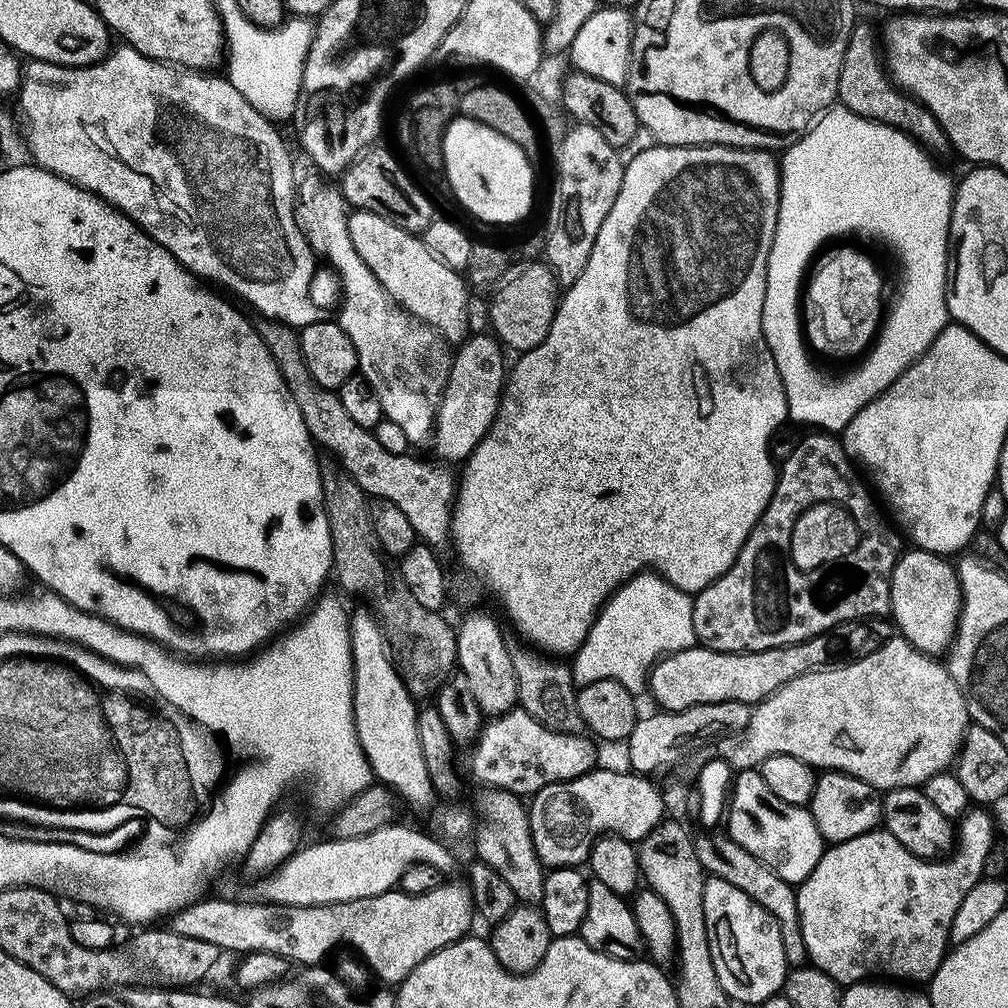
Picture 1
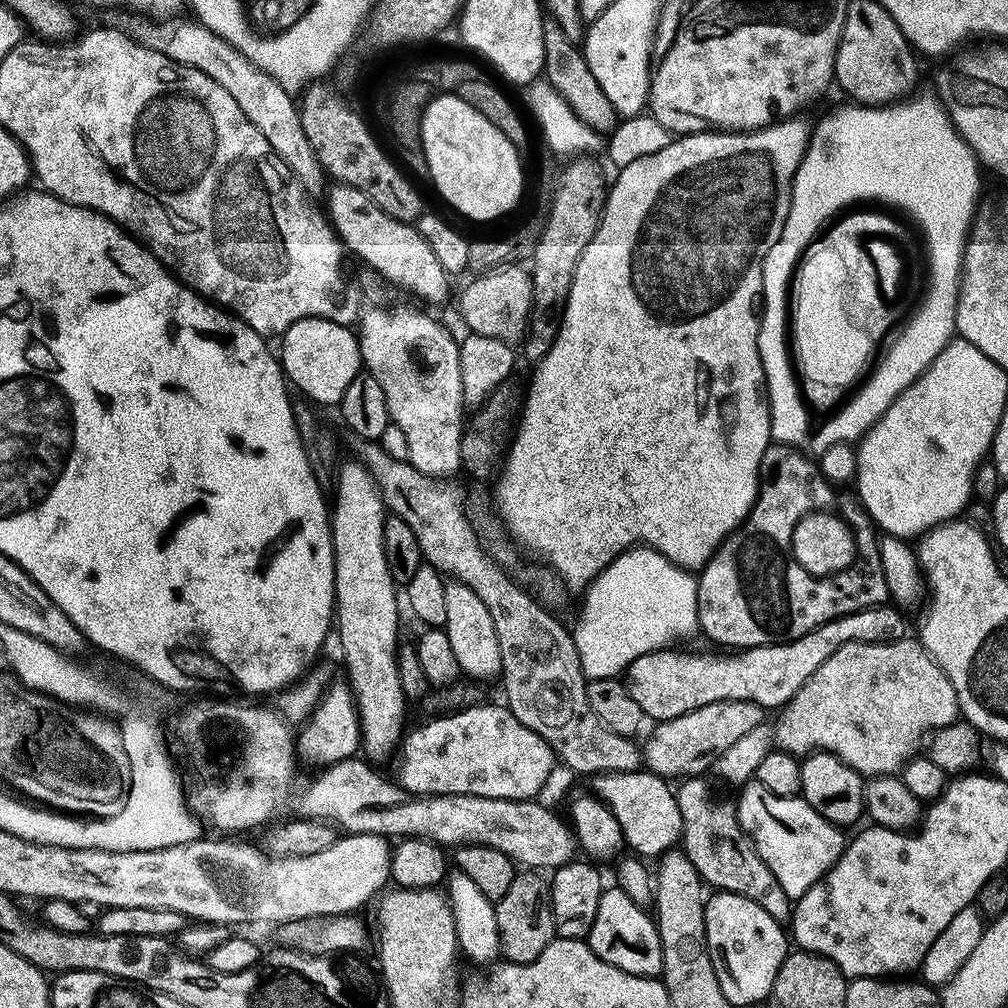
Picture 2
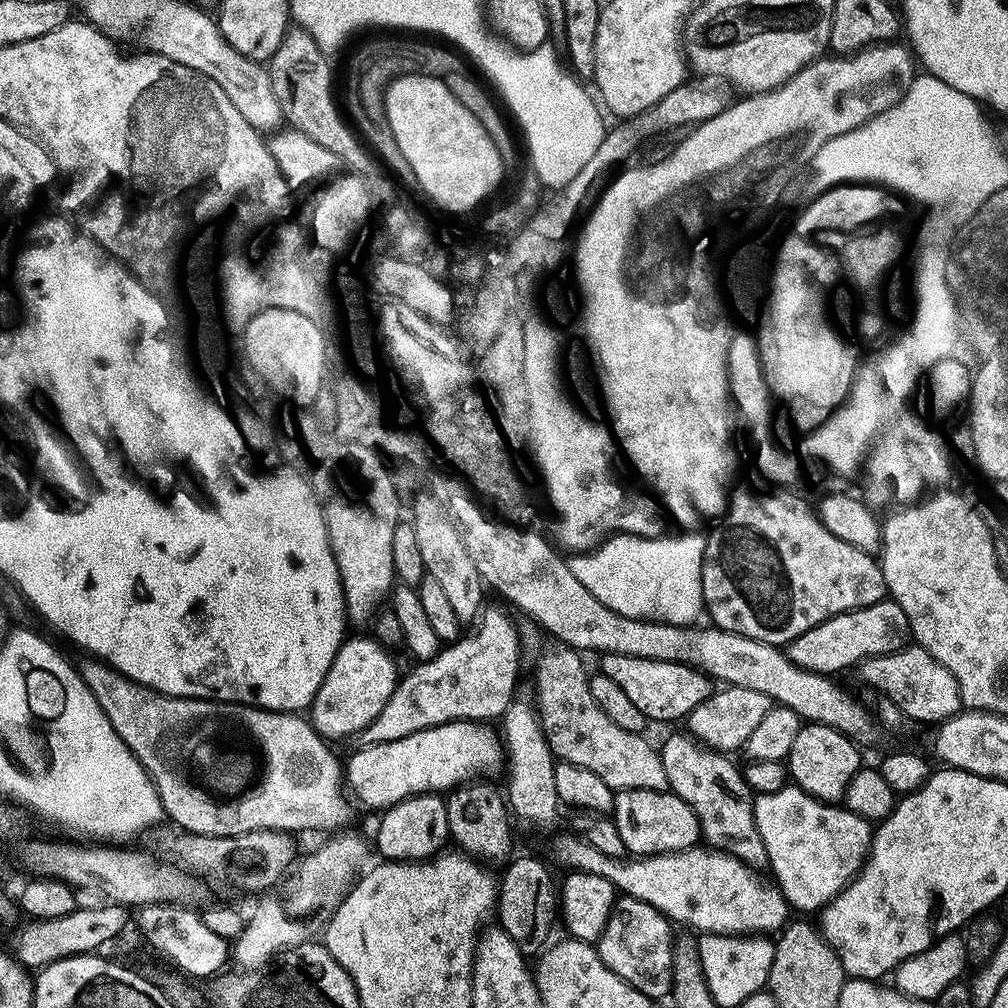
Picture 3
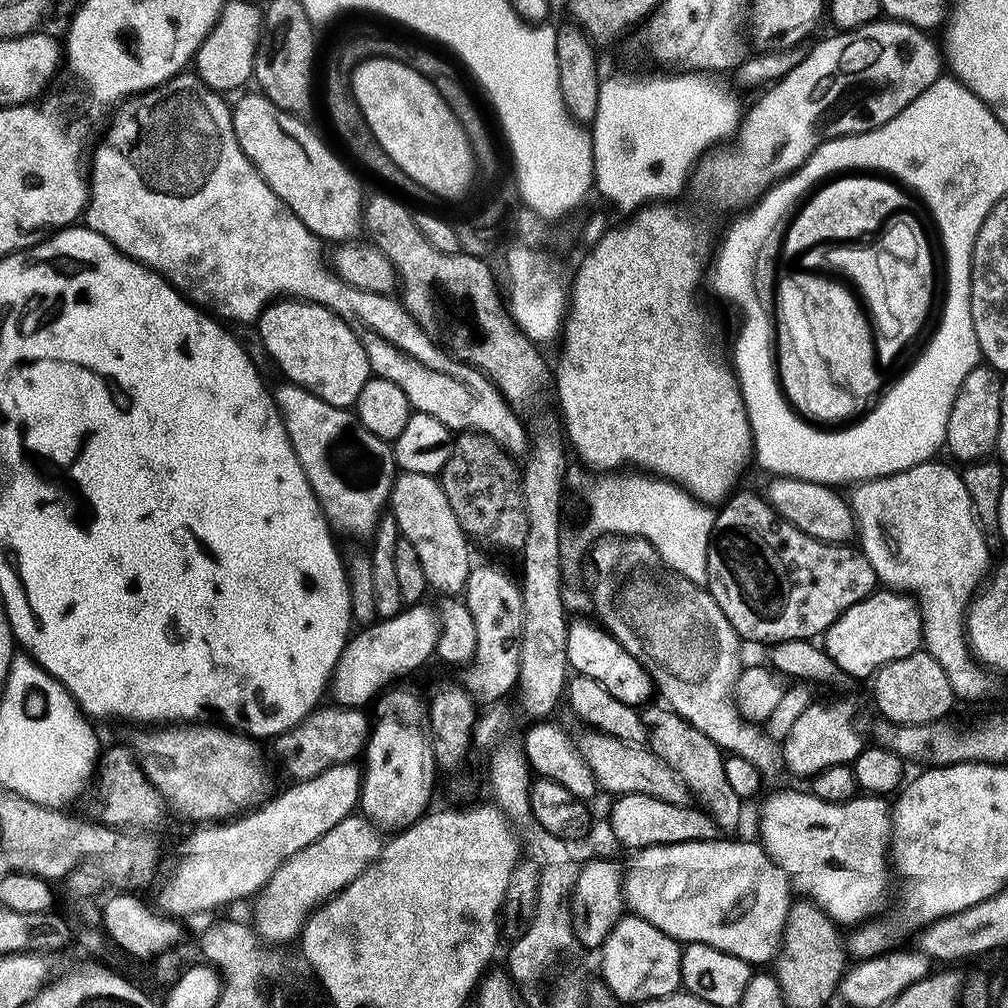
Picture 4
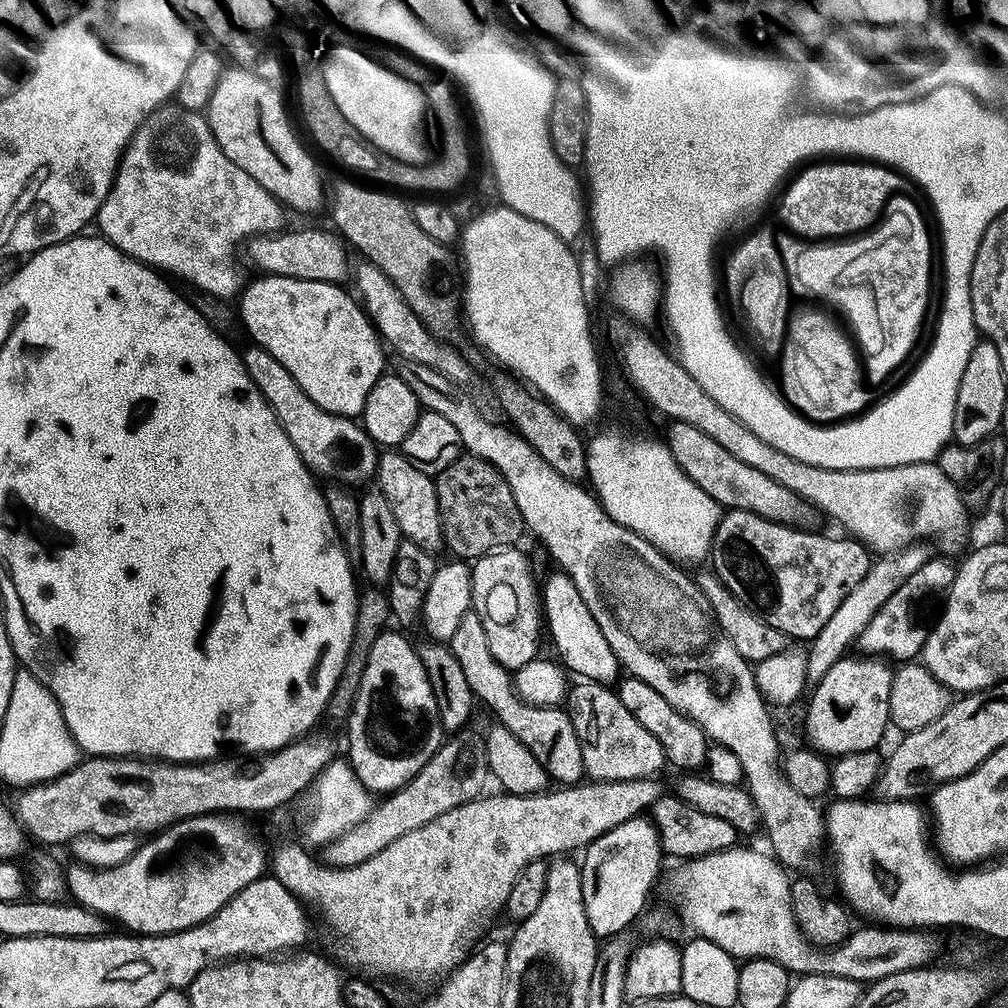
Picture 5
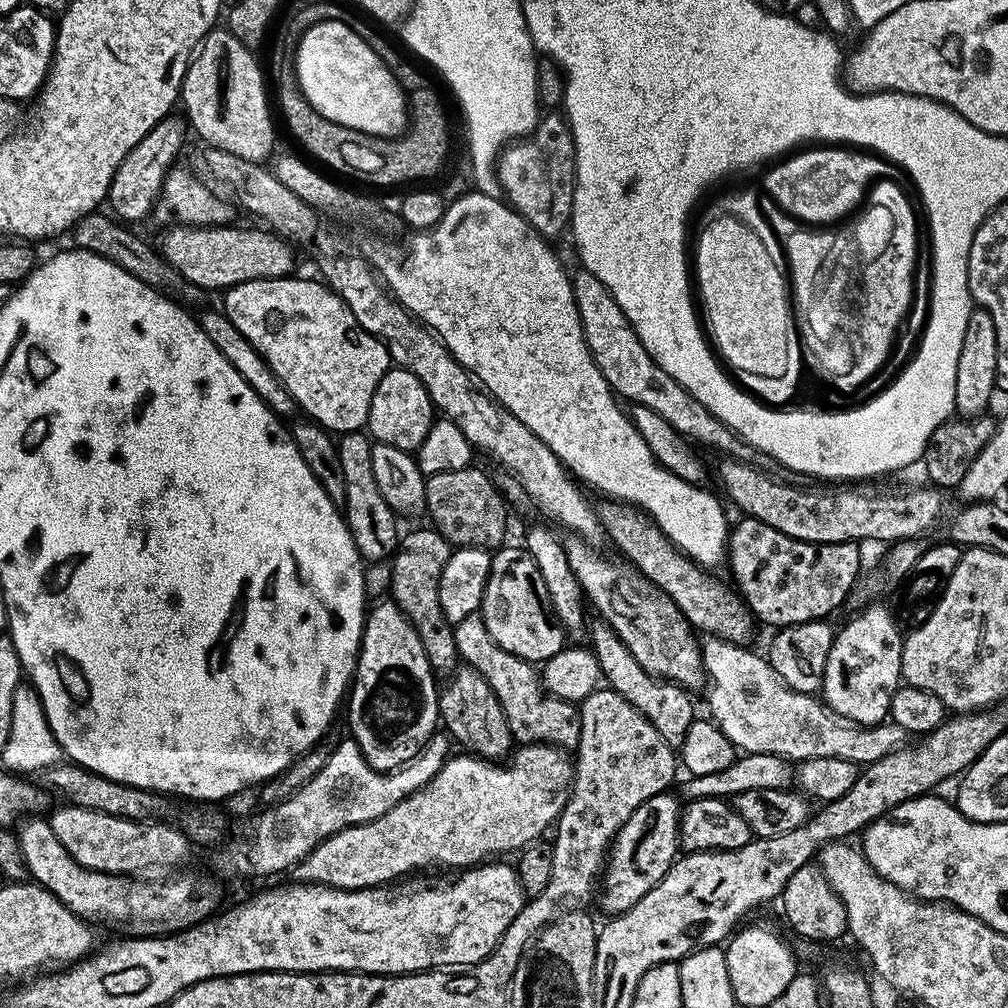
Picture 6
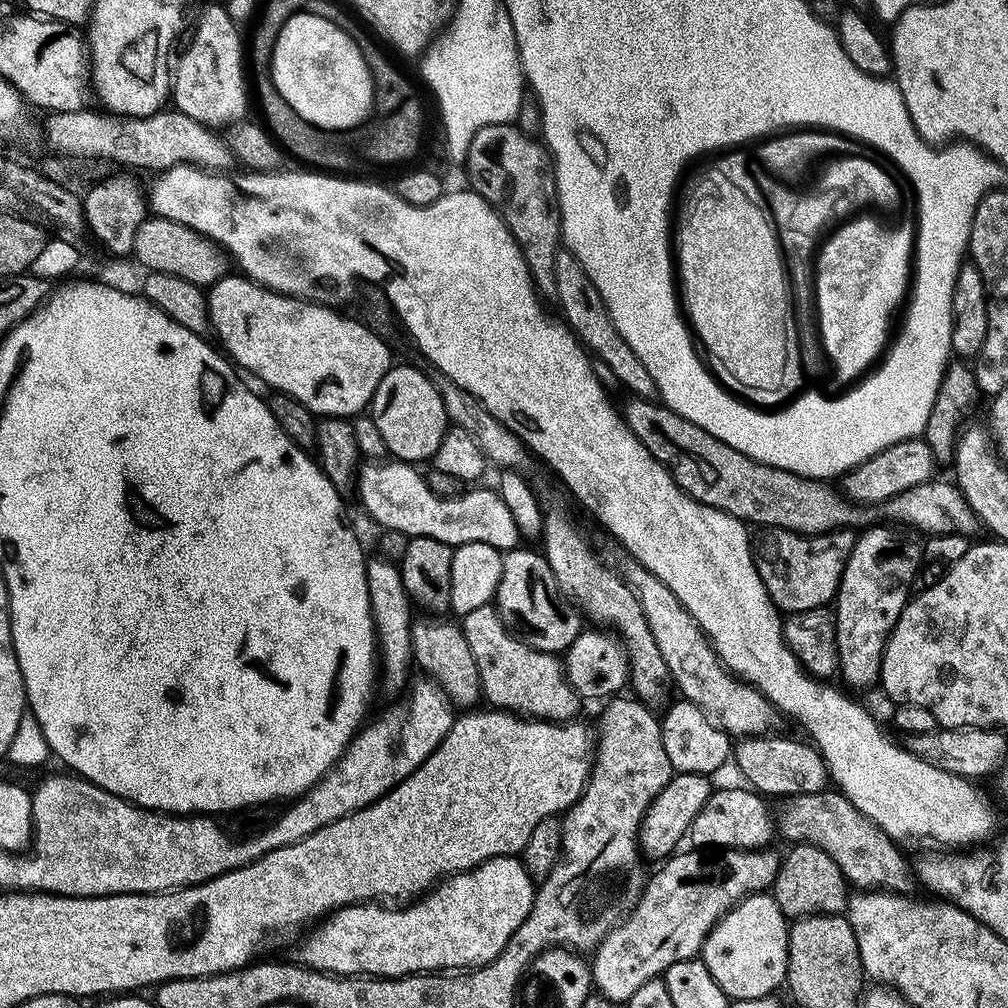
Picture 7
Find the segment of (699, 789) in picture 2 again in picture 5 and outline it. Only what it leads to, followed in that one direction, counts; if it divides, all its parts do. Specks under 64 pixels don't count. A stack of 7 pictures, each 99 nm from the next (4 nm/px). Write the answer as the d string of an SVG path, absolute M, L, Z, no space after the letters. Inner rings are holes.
M624 678L619 681L618 695L622 706L642 722L642 727L650 730L654 738L664 751L664 759L669 765L673 764L680 770L700 770L706 762L706 754L710 747L710 741L704 734L704 728L700 724L694 723L687 714L675 708L654 686L635 678ZM624 680L624 681L623 681Z

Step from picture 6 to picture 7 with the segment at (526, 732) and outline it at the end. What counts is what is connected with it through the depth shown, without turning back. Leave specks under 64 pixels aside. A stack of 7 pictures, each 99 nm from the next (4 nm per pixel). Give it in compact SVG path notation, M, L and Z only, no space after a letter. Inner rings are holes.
M491 603L464 614L462 627L466 634L466 642L470 642L470 654L474 654L474 662L478 666L478 678L483 695L492 703L489 705L534 720L568 722L579 717L576 715L580 712L582 701L576 689L568 685L568 675L564 673L559 655L530 647L527 642L521 640L516 633L505 626L504 619Z

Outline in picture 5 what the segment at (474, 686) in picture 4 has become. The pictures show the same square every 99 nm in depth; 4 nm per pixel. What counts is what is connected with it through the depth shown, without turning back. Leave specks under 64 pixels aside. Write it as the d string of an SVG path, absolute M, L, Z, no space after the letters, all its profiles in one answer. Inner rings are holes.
M513 546L488 552L471 565L471 611L476 612L478 618L482 618L482 626L486 626L486 646L490 646L490 654L494 654L497 662L509 670L521 668L526 666L526 662L537 659L540 632L542 636L542 600L538 595L538 584L532 581L532 568L518 549L519 547Z

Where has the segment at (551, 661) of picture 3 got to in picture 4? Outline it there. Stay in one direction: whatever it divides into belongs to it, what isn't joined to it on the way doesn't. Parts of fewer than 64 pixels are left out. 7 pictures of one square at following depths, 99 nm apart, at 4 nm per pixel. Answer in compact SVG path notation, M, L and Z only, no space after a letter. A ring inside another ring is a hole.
M584 730L578 736L578 747L582 758L586 758L586 766L590 766L597 785L603 791L605 788L608 792L616 792L617 797L637 792L683 808L693 803L694 797L686 782L682 782L682 778L678 778L678 774L670 770L670 766L666 766L666 762L662 762L662 758L655 756L647 746L619 740L605 732Z

